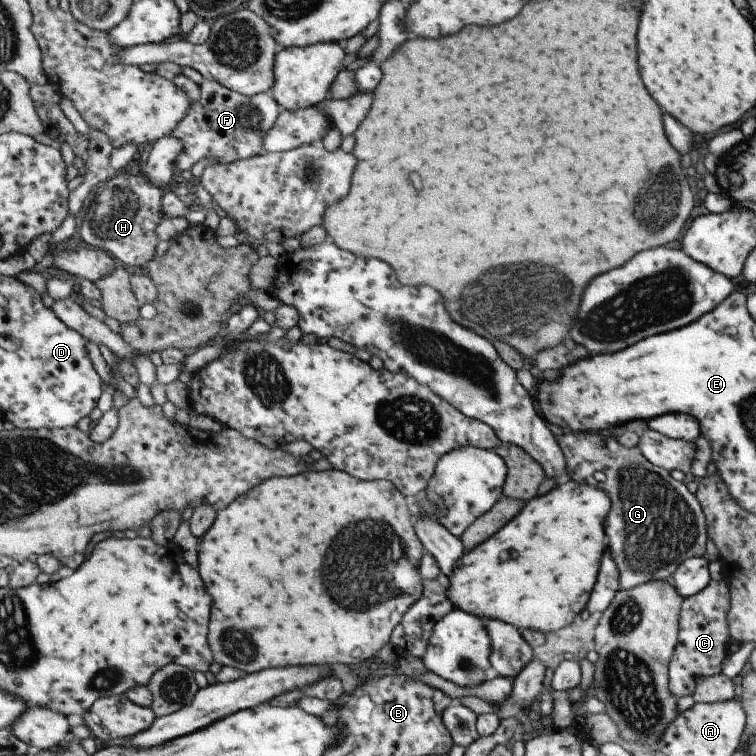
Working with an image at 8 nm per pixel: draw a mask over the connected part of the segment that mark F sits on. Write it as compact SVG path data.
M204 77L199 88L202 90L201 100L191 104L188 115L171 134L184 144L183 153L177 157L178 172L190 172L203 158L229 164L267 152L264 148L265 137L281 116L280 104L271 92L250 97Z

